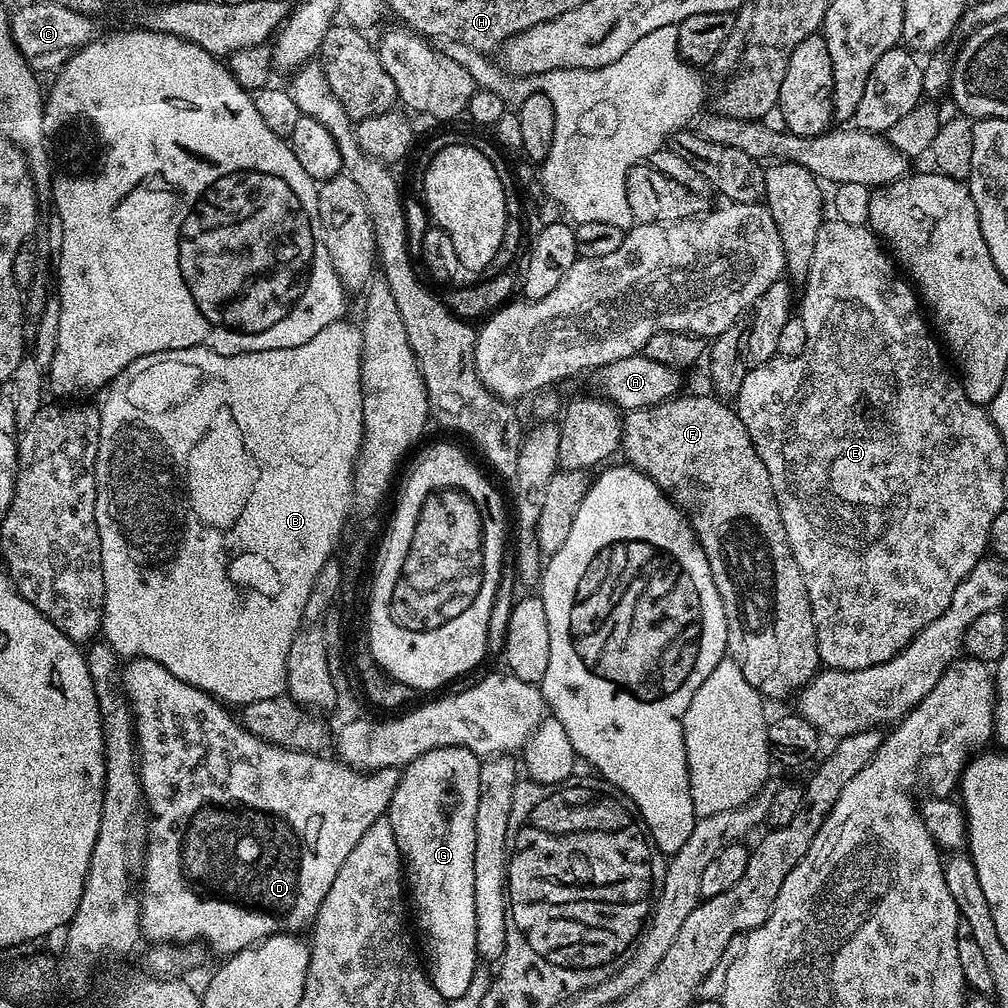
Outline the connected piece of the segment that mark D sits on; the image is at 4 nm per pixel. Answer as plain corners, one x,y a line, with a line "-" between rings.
137,656
129,659
122,668
122,687
124,694
128,698
128,703
132,706
132,718
136,721
136,755
138,757
138,767
140,769
140,789
144,791
144,803
146,805
146,843
142,849
142,876
144,872
144,881
139,881
138,895
140,898
140,931
143,939
148,942
157,944
179,944
181,946
191,945
192,940
205,940
210,947
216,952
221,952
221,957
227,958
233,952
241,952
244,948
249,948
252,944
257,944
259,940
265,940
267,936
279,936
281,934
296,934
301,930
307,929
309,925
315,921
318,910
322,906
322,902
326,898
326,890
330,890
330,886
334,886
334,878
338,878
338,870
342,870
342,862
346,862
347,855
350,850
354,850
354,846
358,844
358,838
362,838
362,834
366,830
370,830
370,826
374,826
374,822
381,819
387,813
390,802
394,798
394,790
398,790
398,782
400,781
401,769
399,768
377,768
375,772
363,773
357,772
356,769
348,767
347,764
339,759
331,758
327,760
327,755
317,754
315,752
299,752
293,748
280,748
277,744
266,742
262,738
258,738
254,734
250,734
244,729
243,723
238,719
229,705
219,701
215,696
211,696
209,692
198,690
194,686
190,686
186,682
182,682
178,678
174,678
174,674
170,674
170,670
166,670
166,666
162,666
158,662
154,662
145,656

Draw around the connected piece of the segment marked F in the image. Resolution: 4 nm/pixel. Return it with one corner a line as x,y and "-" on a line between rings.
677,394
671,400
655,404
649,408
633,408
623,417
624,439
622,441
622,456
631,467
646,474
655,484
667,494
669,500
688,517
688,523
700,541
700,548
706,554
706,562
710,562
710,574
714,578
714,586
718,586
718,594
726,610
726,626
728,627
727,655
746,674
746,682
754,686
761,696
769,701
780,700
783,696
799,693
807,686
816,673
821,671
822,661
818,654
814,614
810,610
810,598
806,590
806,582
802,578
802,570
798,562
794,562
794,554
790,550
790,542
786,538
786,530
782,522
780,507
774,494
774,486
770,486
770,474
766,474
766,466
762,466
762,458
758,458
758,450
754,450
754,442
750,442
750,434
746,434
746,426
742,426
742,418
736,413
735,407
728,408
723,399
715,395
684,396

